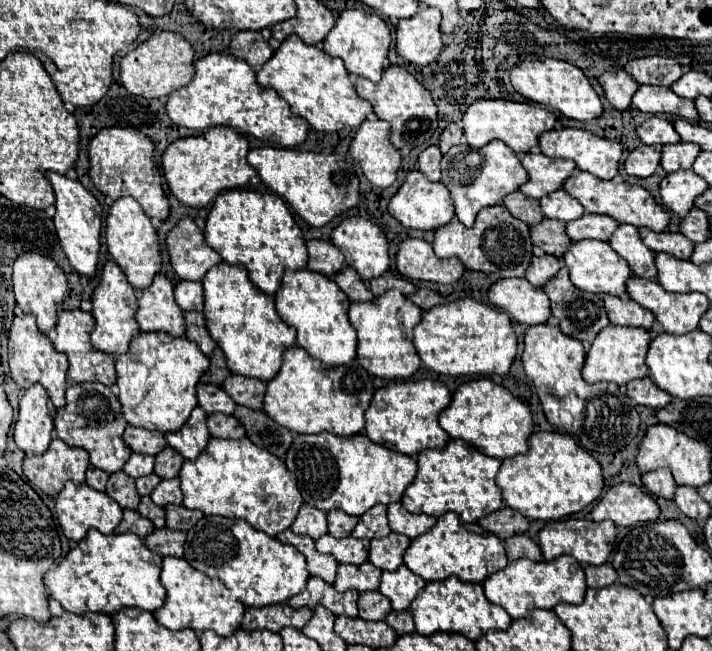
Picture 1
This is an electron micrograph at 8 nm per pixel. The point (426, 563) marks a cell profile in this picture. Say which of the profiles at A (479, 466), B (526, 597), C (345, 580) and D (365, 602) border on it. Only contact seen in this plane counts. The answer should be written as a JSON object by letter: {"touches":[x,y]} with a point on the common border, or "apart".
{"A":{"touches":[458,517]},"B":{"touches":[496,571]},"C":"apart","D":"apart"}

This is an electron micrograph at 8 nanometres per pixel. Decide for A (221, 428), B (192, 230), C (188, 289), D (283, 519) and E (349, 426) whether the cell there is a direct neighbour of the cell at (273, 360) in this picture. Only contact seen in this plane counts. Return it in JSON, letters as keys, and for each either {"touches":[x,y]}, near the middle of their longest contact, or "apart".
{"A":"apart","B":{"touches":[209,269]},"C":{"touches":[203,295]},"D":"apart","E":{"touches":[281,362]}}

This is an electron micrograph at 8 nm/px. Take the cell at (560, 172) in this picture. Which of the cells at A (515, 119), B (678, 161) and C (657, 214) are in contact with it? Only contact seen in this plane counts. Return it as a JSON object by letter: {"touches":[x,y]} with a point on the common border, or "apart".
{"A":{"touches":[528,151]},"B":"apart","C":{"touches":[568,177]}}

